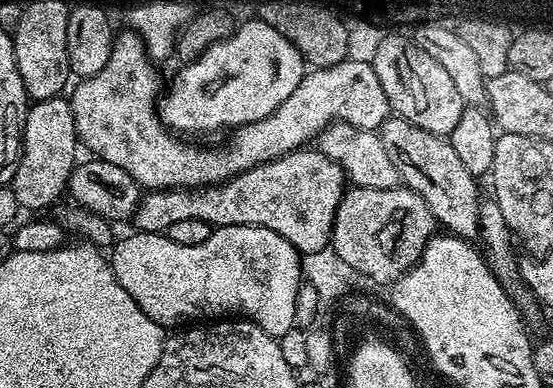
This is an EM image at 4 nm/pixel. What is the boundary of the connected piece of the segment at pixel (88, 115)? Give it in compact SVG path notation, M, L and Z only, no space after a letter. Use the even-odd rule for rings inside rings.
M126 29L115 38L112 57L100 73L73 84L68 98L74 128L78 134L79 144L86 147L91 156L112 161L112 165L120 165L124 173L131 175L143 189L169 191L171 189L193 189L196 187L213 187L215 183L225 183L234 175L244 173L261 163L279 159L290 151L296 151L307 146L309 141L317 140L318 136L332 123L347 123L357 127L359 131L377 132L386 119L391 118L392 112L388 105L388 97L384 97L384 89L380 86L380 79L376 77L373 62L347 57L342 62L331 67L319 67L307 70L306 76L292 89L292 97L284 101L268 117L255 123L249 123L237 128L229 136L230 147L197 147L197 142L187 141L175 132L166 128L158 118L158 101L160 86L158 87L158 71L142 38L133 31Z

